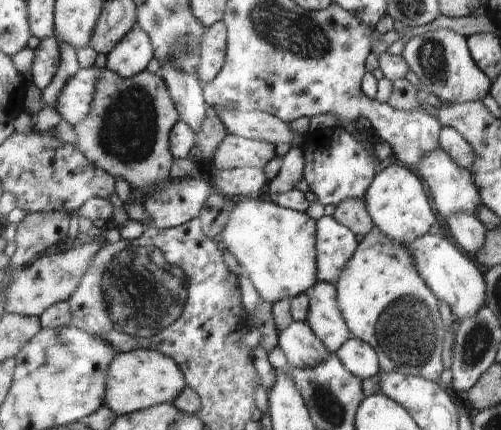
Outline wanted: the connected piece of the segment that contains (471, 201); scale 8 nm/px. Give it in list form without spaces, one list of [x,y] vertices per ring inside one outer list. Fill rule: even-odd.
[[[435,147],[420,163],[419,174],[430,186],[434,198],[435,208],[439,211],[442,223],[448,216],[457,213],[467,213],[477,216],[477,206],[482,204],[481,192],[474,181],[469,169],[460,167],[441,147]]]

